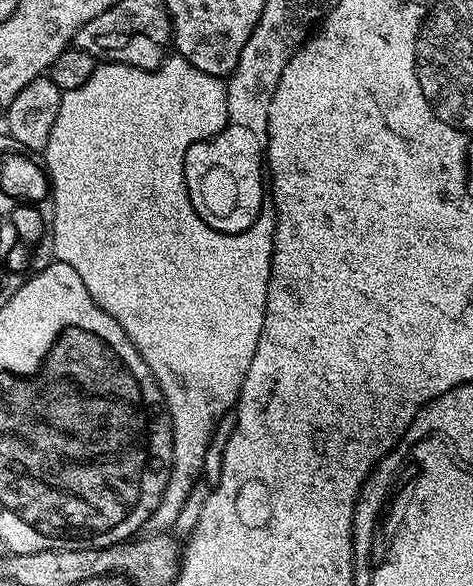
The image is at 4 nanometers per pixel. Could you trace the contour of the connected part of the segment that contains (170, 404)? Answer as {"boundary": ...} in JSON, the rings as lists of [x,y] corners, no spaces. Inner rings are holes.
{"boundary":[[[176,53],[170,54],[161,66],[153,71],[144,71],[138,67],[132,67],[126,63],[98,62],[95,73],[91,73],[90,79],[79,85],[79,89],[71,89],[64,92],[59,105],[59,117],[55,117],[55,129],[51,129],[51,137],[47,141],[43,152],[43,167],[51,184],[51,198],[53,201],[53,221],[51,224],[51,255],[58,263],[71,265],[75,273],[79,273],[79,281],[87,285],[87,293],[127,333],[131,345],[147,361],[147,369],[155,377],[155,381],[161,390],[161,396],[165,399],[165,406],[169,413],[169,424],[173,427],[173,460],[167,477],[167,485],[163,489],[163,497],[159,505],[151,513],[147,527],[153,533],[169,533],[173,526],[181,519],[197,482],[202,482],[207,461],[207,449],[215,442],[213,435],[221,418],[232,412],[237,406],[237,399],[241,395],[243,377],[247,377],[247,369],[255,357],[255,349],[259,345],[259,337],[263,333],[263,317],[267,305],[267,289],[269,288],[269,274],[273,268],[273,230],[277,224],[277,212],[272,202],[266,201],[261,205],[261,211],[255,217],[255,221],[245,231],[226,233],[211,229],[195,213],[191,205],[189,190],[185,184],[183,165],[185,154],[191,145],[195,145],[204,139],[210,139],[212,135],[218,135],[223,128],[230,126],[227,113],[227,89],[226,80],[220,75],[203,73],[203,69],[195,69],[182,56]]]}

